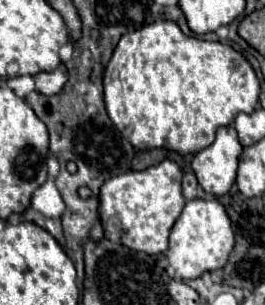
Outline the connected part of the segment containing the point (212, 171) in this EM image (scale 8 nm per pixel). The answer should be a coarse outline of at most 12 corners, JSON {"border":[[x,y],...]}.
{"border":[[233,126],[195,154],[191,168],[205,192],[229,192],[243,146]]}

